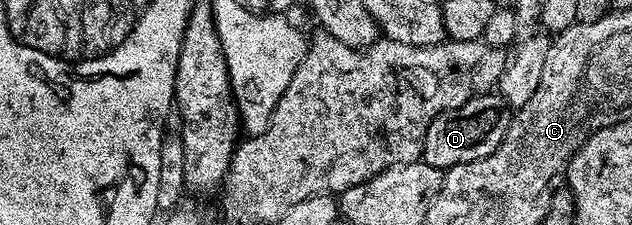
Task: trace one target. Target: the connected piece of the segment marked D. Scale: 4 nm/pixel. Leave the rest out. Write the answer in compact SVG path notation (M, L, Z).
M498 94L475 96L470 102L438 114L426 130L423 163L434 170L447 170L475 160L484 160L503 142L514 112Z

